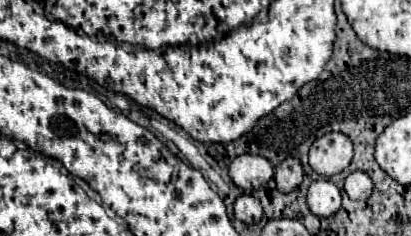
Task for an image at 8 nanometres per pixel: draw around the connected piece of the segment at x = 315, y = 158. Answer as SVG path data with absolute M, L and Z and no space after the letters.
M327 133L319 137L309 149L309 165L315 173L331 177L341 173L353 157L353 145L343 133Z

